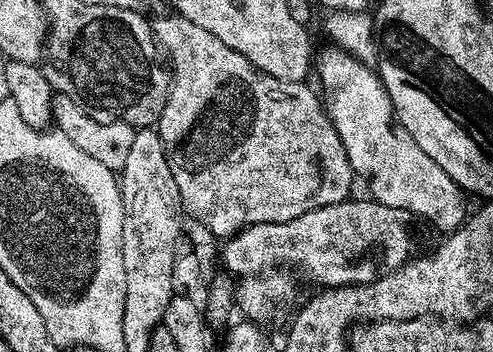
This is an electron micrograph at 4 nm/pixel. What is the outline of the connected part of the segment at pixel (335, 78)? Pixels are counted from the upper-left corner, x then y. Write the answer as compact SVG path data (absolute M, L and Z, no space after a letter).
M328 44L321 54L319 51L315 55L314 74L324 85L328 117L346 148L353 175L361 174L368 181L367 193L390 208L433 222L443 232L460 227L466 217L465 191L394 120L392 101L380 83L379 73L367 61L352 57L340 46Z

